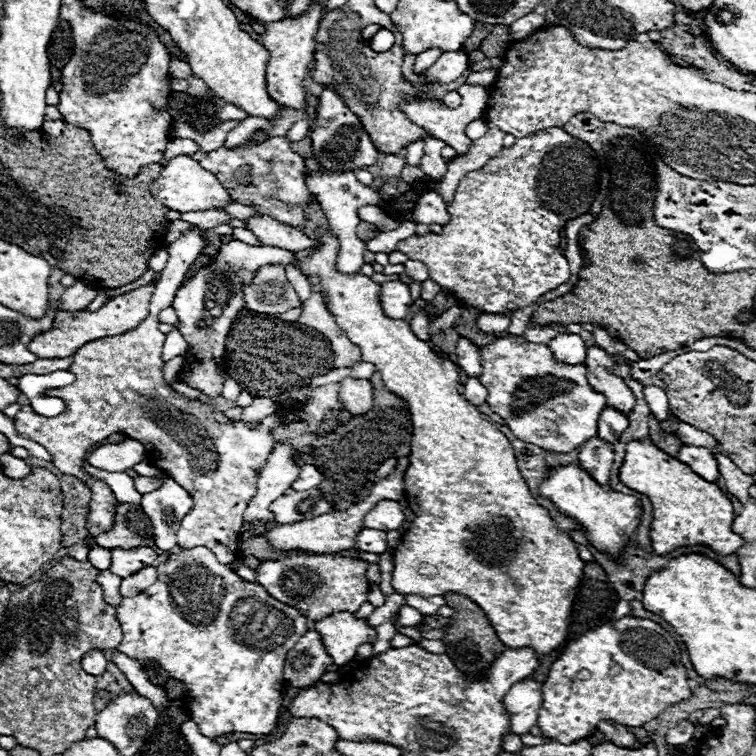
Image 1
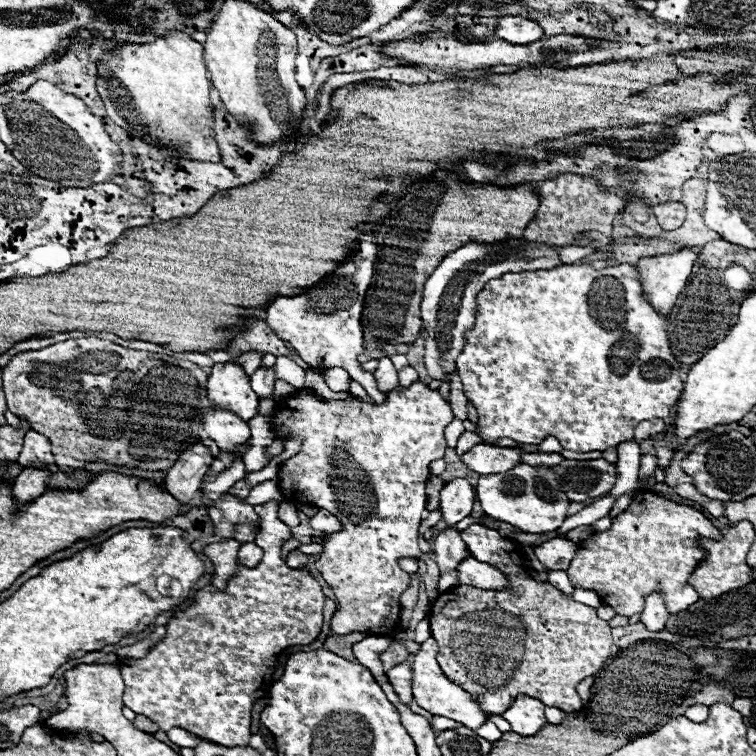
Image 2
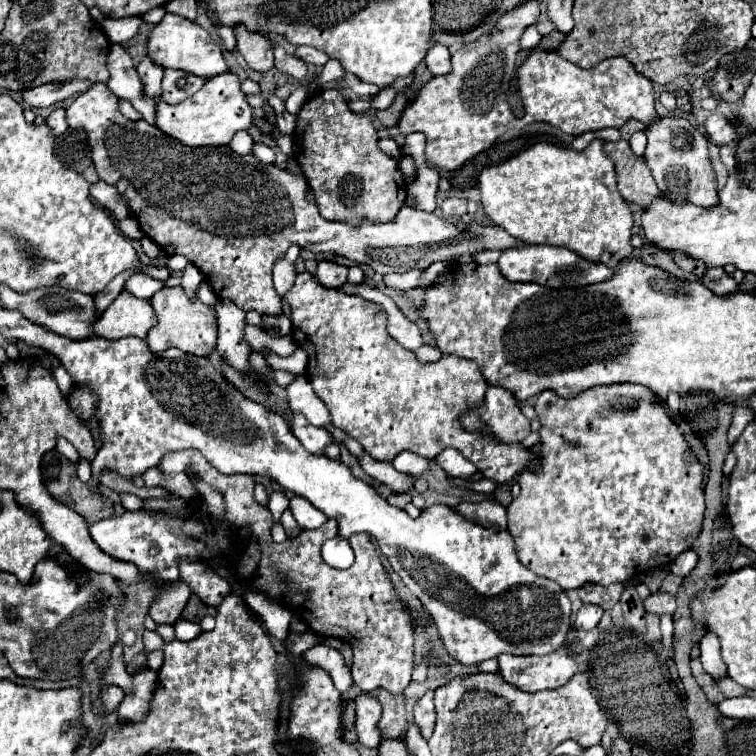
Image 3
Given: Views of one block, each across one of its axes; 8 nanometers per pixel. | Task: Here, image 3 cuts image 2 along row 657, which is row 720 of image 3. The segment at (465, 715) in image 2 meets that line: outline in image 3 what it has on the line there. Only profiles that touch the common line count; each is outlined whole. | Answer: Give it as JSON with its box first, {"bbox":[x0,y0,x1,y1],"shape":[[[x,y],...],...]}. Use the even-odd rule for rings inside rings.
{"bbox":[414,690,436,738],"shape":[[[428,690],[414,706],[414,722],[420,726],[422,736],[430,738],[436,726],[436,710],[434,710],[434,700],[432,700],[434,692]]]}

